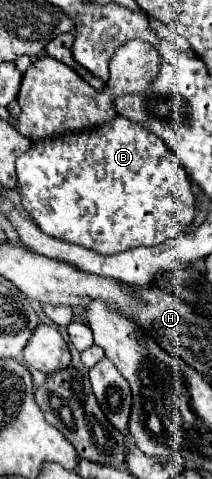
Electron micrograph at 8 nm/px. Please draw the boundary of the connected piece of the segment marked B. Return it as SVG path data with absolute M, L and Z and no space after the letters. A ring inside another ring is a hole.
M116 116L112 122L92 130L32 142L28 152L18 156L16 174L24 210L48 236L80 244L100 254L162 244L180 236L196 214L192 184L188 182L184 164L176 160L176 152L168 152L168 146L158 136L152 136L132 120L124 120L124 116Z

